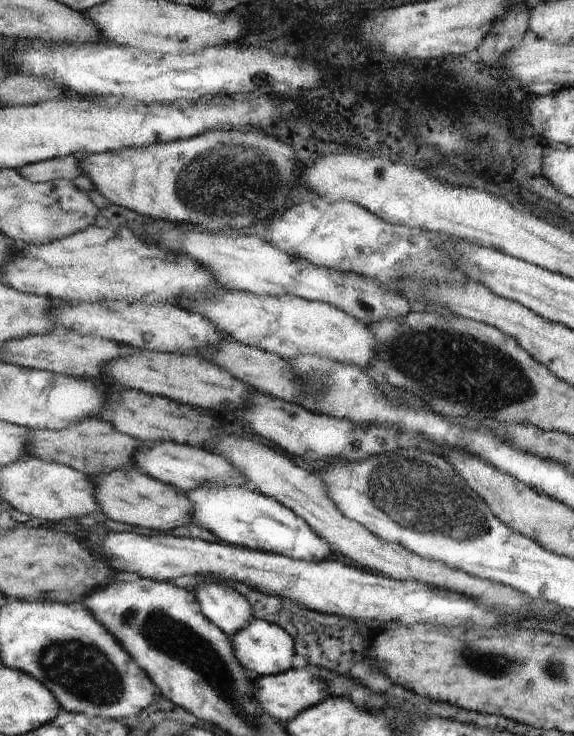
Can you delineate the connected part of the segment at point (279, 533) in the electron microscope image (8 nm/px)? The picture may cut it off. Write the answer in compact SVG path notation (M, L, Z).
M203 485L186 494L195 506L194 522L228 544L303 561L330 560L330 554L335 554L331 544L315 533L307 521L279 501L256 490L236 485Z

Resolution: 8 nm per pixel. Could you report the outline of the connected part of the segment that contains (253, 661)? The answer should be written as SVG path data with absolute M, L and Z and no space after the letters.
M256 619L237 632L233 641L237 659L252 676L290 671L294 640L280 626Z

